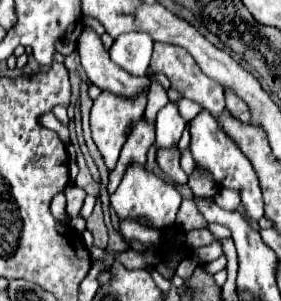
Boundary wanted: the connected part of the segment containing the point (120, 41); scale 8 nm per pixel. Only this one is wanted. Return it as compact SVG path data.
M146 32L122 34L110 48L110 58L132 76L144 76L152 56L152 44L152 36Z

